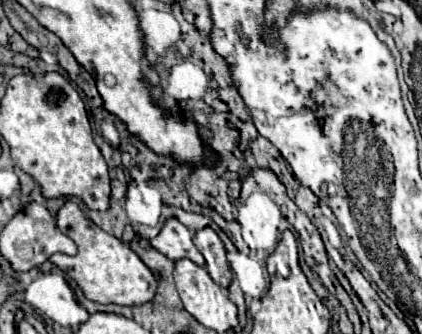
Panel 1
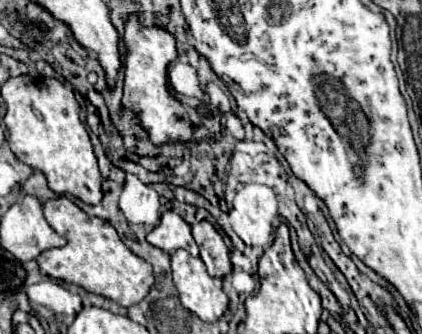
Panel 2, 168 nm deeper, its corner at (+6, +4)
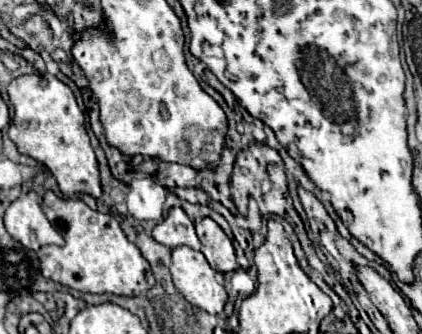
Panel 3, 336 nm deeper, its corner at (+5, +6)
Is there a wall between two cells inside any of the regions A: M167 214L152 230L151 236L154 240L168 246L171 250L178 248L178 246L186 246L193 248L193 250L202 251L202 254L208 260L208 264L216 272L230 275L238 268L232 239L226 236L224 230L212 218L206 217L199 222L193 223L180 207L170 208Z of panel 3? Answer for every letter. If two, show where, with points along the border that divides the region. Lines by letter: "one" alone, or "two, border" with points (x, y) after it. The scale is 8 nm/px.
A: two, border (195, 223), (194, 230), (201, 244), (201, 250)

